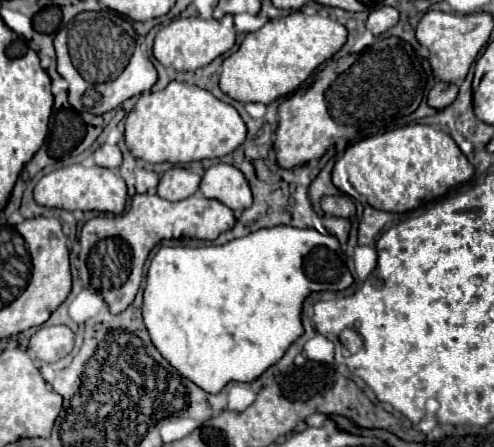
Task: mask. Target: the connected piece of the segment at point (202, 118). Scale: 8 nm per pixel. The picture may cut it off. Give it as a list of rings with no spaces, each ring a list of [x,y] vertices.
[[[177,80],[169,82],[165,90],[141,94],[135,108],[125,118],[125,142],[133,156],[145,162],[185,166],[193,160],[219,158],[239,148],[245,136],[247,126],[231,104],[221,102],[199,86]]]

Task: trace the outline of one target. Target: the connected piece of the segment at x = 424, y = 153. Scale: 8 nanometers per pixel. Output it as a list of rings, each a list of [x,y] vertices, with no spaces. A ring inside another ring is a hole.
[[[414,123],[350,145],[345,150],[345,154],[335,162],[333,184],[341,192],[349,194],[353,200],[373,206],[377,210],[409,212],[409,210],[415,210],[421,204],[445,194],[449,188],[467,182],[473,176],[473,172],[475,172],[475,168],[469,164],[469,160],[457,148],[455,140],[449,134],[435,130],[427,124]]]

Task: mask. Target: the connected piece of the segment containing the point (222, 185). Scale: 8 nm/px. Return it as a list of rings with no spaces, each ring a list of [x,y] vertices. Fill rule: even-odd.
[[[215,164],[207,168],[199,190],[207,198],[221,200],[231,210],[245,210],[253,202],[249,182],[243,172],[231,164]]]

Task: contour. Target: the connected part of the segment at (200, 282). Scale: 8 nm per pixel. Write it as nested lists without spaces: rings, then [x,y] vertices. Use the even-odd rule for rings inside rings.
[[[261,228],[223,246],[161,246],[145,280],[143,320],[161,356],[199,388],[217,394],[231,380],[253,382],[281,360],[285,350],[303,334],[301,304],[311,292],[345,290],[351,284],[353,276],[343,262],[335,236],[319,234],[315,228]]]

